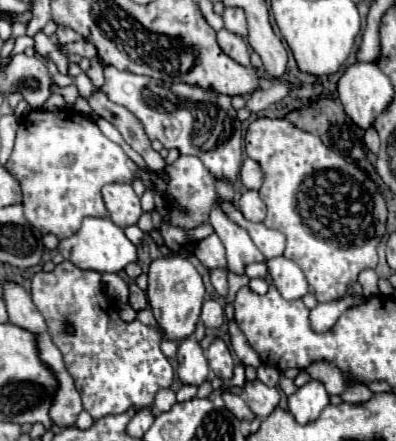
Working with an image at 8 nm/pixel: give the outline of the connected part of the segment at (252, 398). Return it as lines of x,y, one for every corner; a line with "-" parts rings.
259,379
247,381
245,383
245,393
247,393
247,405
249,405
249,409
257,417
261,417
261,419
271,415
273,409
279,405
279,399
281,399
277,387
269,387
269,385
261,383

